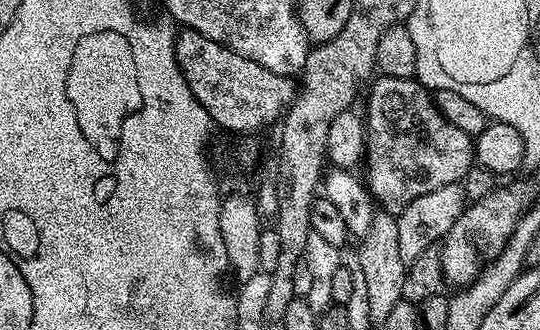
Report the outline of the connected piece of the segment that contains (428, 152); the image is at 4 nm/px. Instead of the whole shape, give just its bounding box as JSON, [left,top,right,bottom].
[364,75,476,217]

